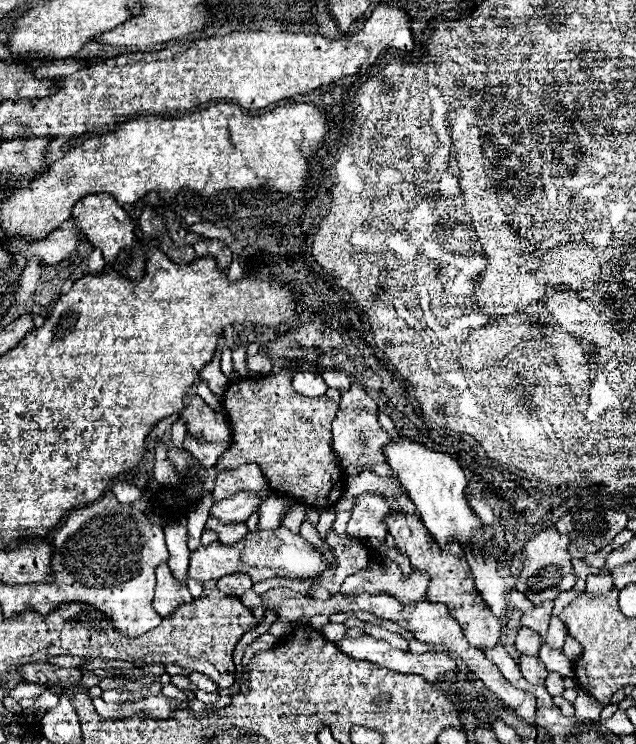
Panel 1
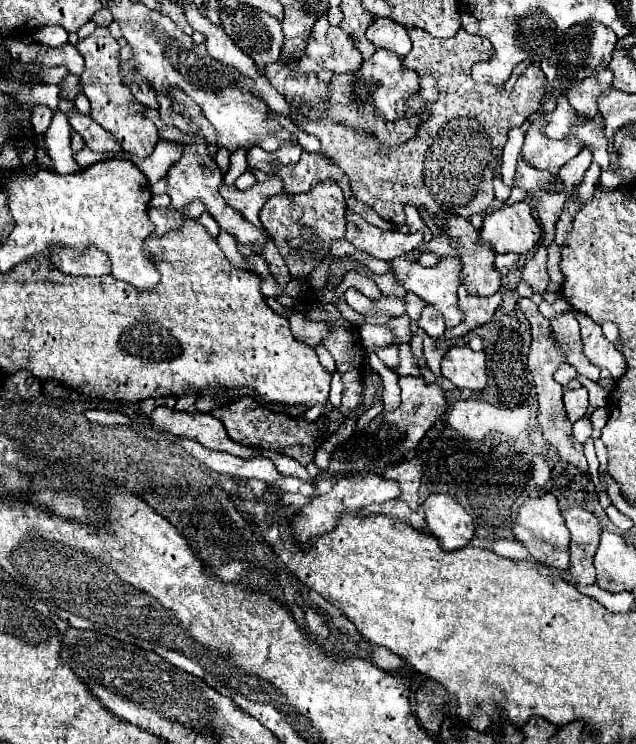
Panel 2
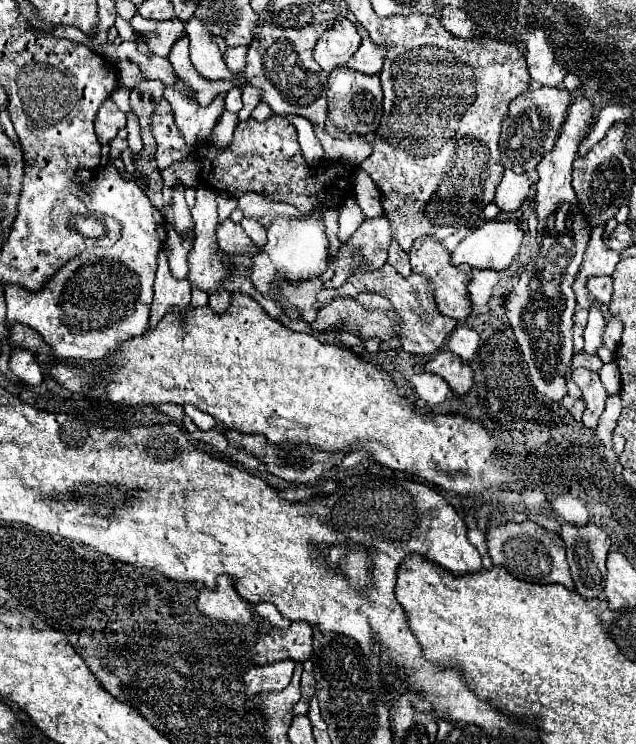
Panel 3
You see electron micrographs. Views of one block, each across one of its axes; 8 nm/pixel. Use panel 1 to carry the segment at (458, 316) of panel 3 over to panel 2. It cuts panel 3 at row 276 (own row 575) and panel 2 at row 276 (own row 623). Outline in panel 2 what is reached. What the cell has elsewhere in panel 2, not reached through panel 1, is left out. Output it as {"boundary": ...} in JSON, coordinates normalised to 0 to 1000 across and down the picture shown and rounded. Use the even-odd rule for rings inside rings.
{"boundary":[[[723,290],[708,293],[695,309],[717,323],[720,347],[726,352],[723,376],[745,398],[774,398],[786,387],[786,371],[777,363],[777,339],[752,331],[752,309]]]}

